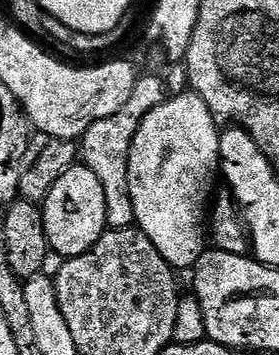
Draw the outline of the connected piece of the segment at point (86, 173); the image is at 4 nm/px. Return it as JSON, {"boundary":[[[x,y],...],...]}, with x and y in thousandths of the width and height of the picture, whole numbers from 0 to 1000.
{"boundary":[[[297,465],[237,476],[194,518],[194,532],[151,575],[165,668],[183,704],[204,707],[233,732],[308,713],[391,645],[380,611],[380,544],[337,487]]]}

